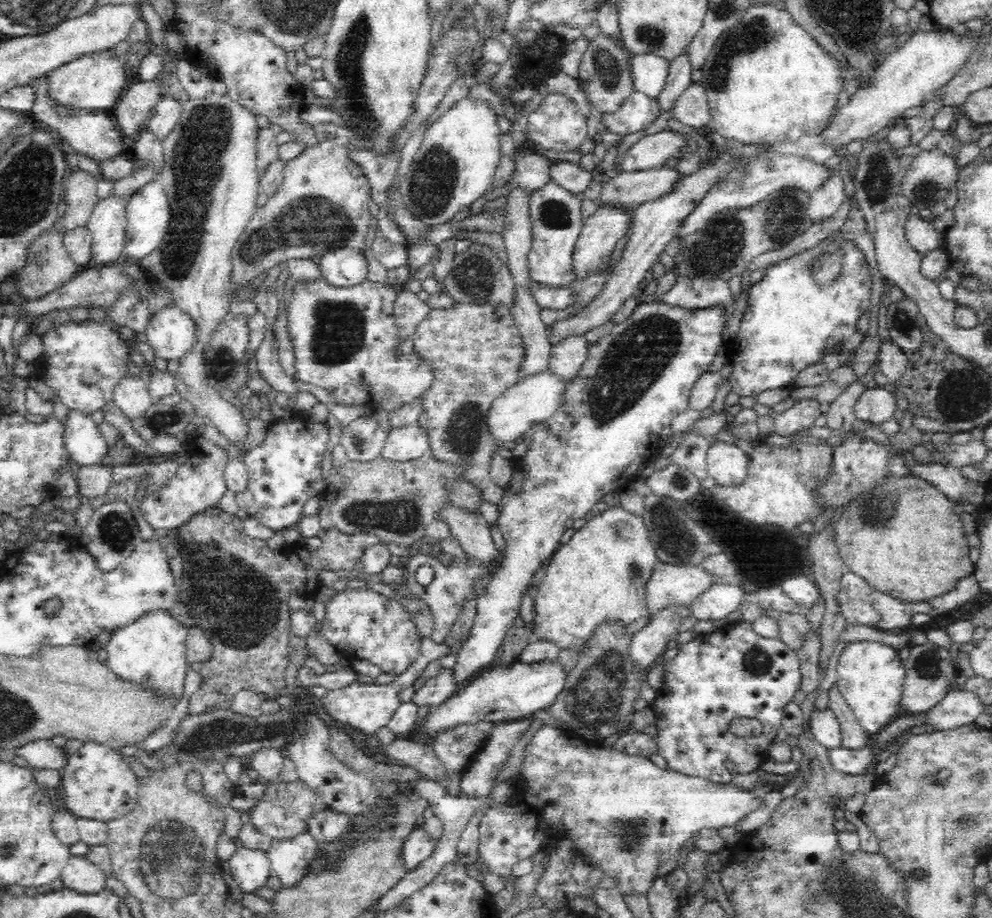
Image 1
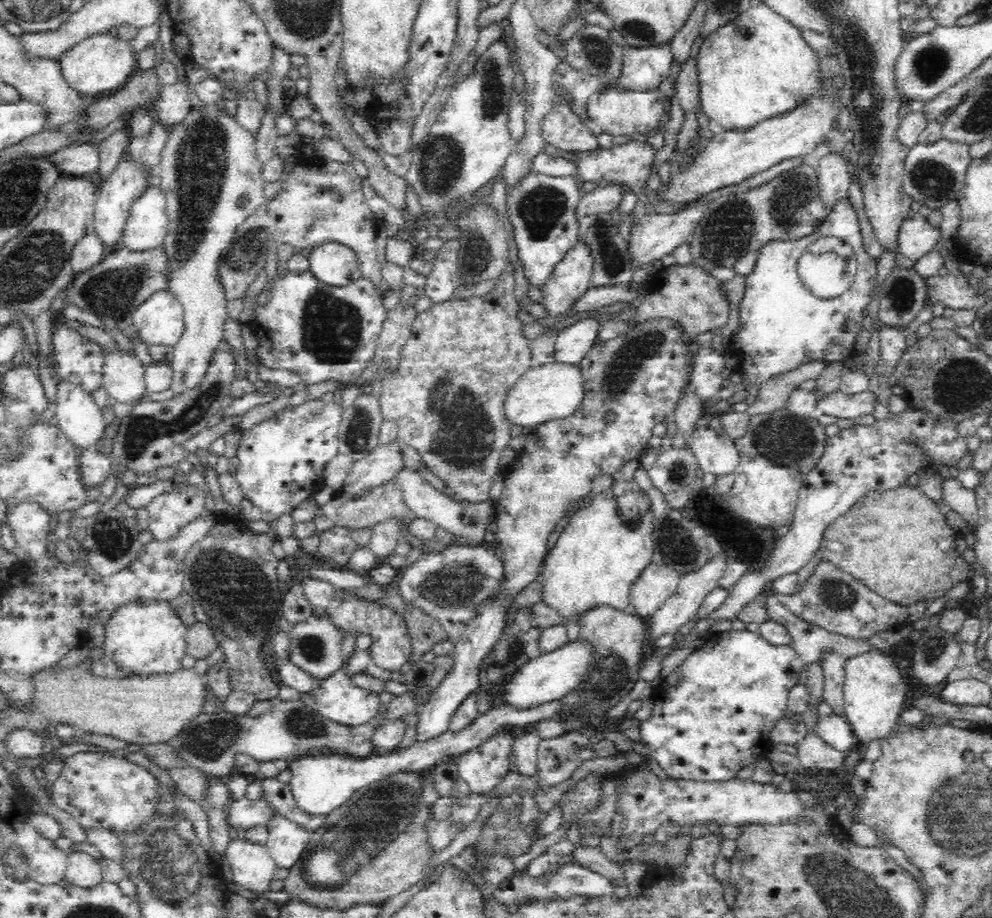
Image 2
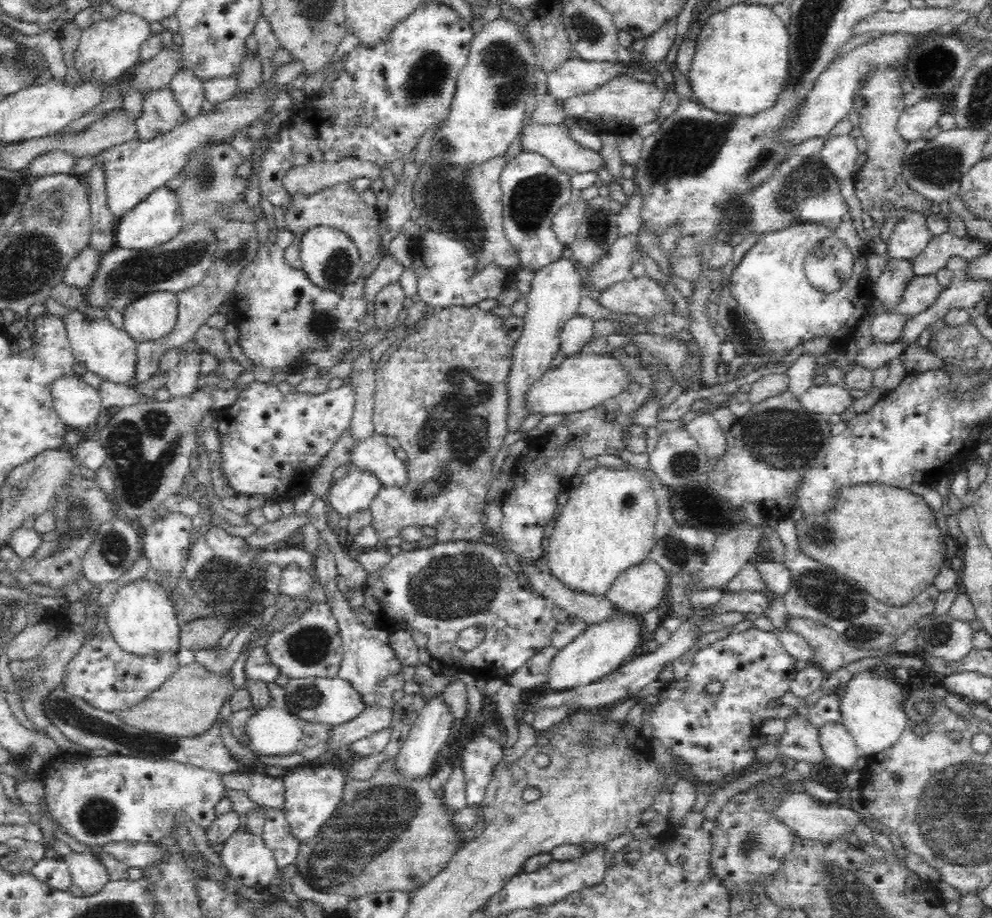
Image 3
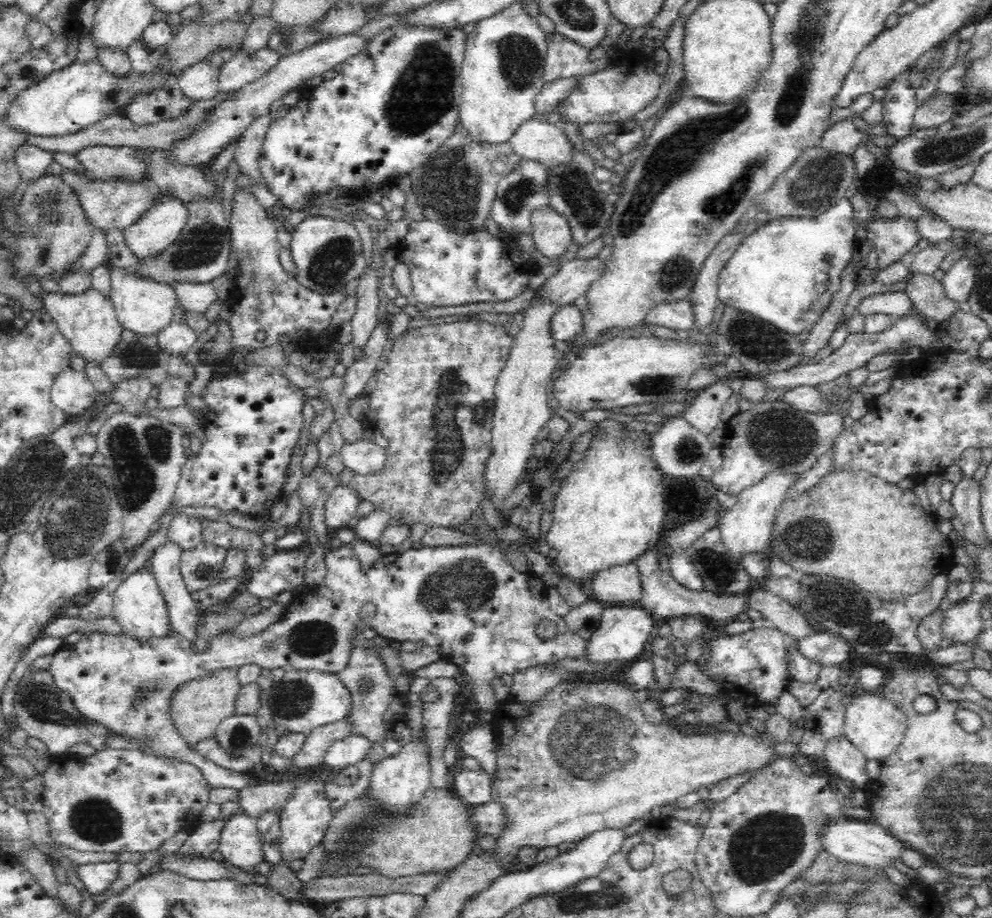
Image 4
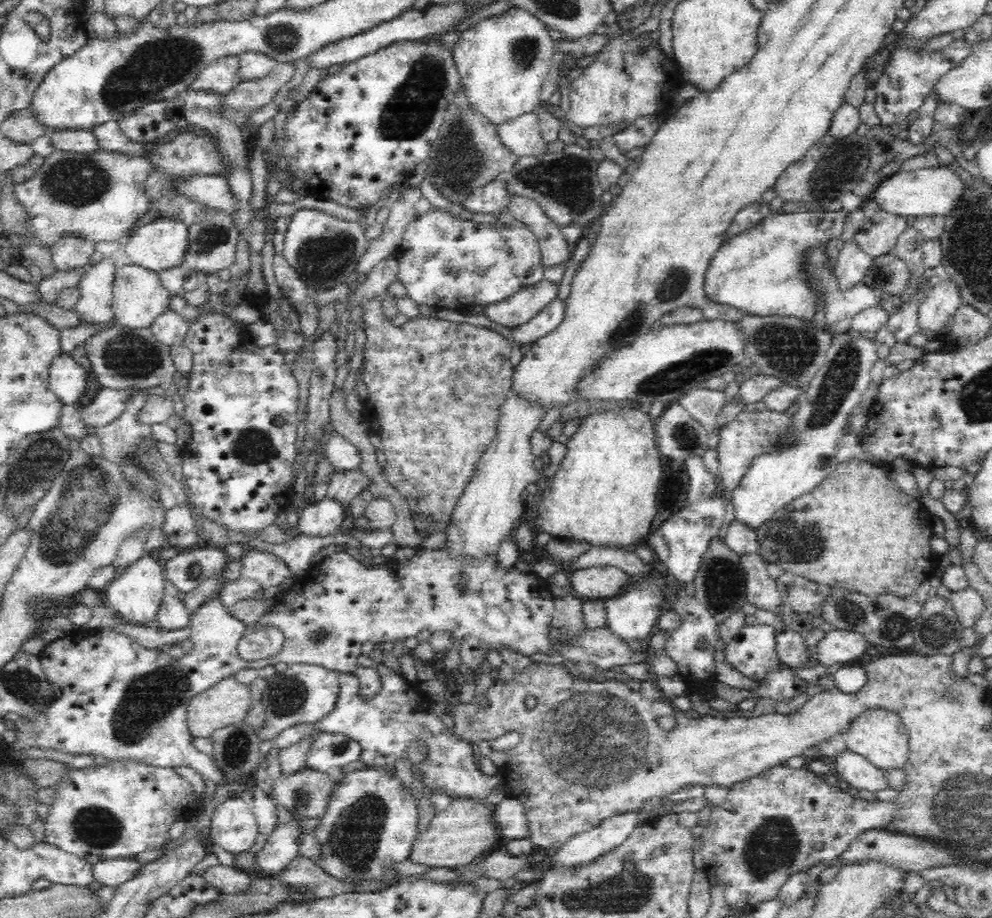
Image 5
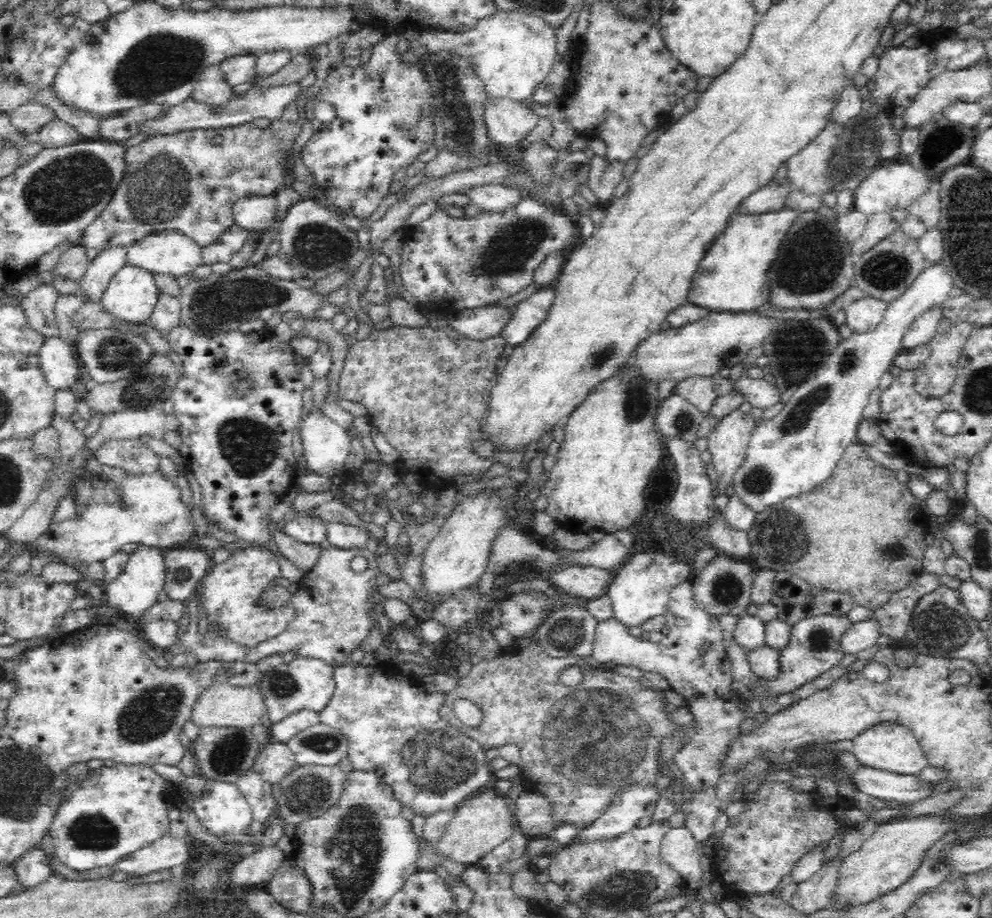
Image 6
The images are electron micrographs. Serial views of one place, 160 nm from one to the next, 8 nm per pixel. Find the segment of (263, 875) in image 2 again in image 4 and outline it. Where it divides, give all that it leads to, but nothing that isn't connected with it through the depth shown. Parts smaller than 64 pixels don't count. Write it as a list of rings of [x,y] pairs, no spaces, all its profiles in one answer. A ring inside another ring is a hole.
[[[244,812],[222,820],[217,850],[240,868],[248,868],[265,860],[261,850],[256,817]]]

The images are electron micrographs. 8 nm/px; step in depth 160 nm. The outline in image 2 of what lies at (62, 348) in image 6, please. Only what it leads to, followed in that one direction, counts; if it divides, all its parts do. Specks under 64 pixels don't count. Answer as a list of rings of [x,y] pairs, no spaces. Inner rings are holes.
[[[58,376],[56,384],[56,414],[59,428],[70,437],[79,449],[92,448],[102,436],[105,422],[102,419],[101,406],[91,397],[90,391],[70,379]]]

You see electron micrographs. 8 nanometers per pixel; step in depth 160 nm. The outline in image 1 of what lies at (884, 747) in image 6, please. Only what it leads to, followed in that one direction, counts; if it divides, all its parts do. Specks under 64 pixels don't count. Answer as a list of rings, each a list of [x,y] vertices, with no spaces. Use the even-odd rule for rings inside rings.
[[[855,641],[839,656],[836,669],[839,689],[867,734],[882,732],[902,710],[905,668],[898,653],[898,650],[883,643]]]

